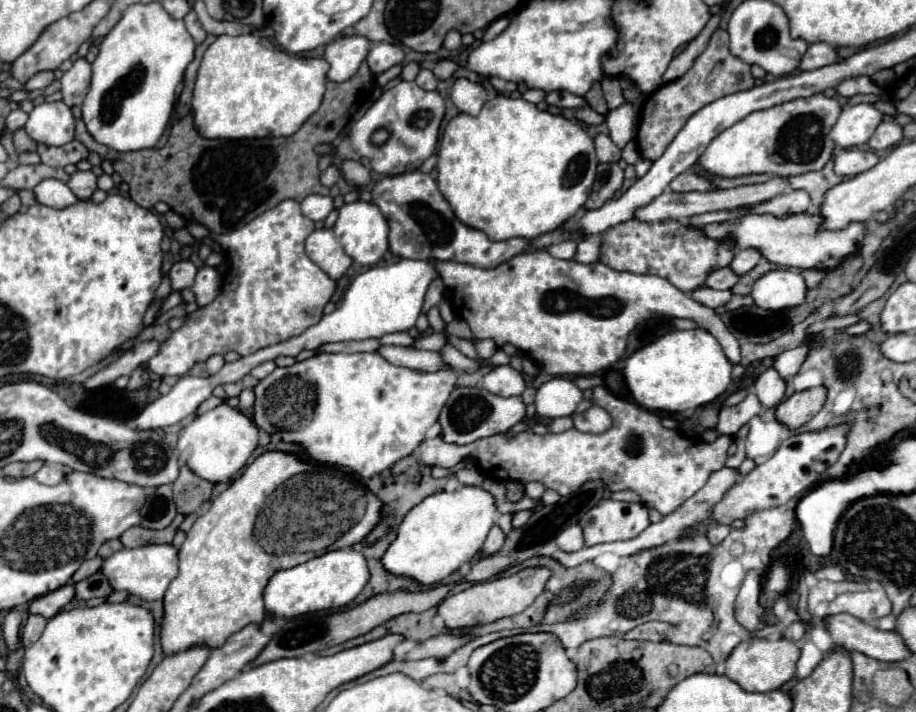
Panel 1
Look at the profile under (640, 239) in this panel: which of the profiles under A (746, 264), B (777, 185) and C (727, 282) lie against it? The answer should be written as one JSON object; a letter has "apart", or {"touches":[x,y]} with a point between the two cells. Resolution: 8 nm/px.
{"A":{"touches":[732,258]},"B":{"touches":[659,221]},"C":{"touches":[712,271]}}

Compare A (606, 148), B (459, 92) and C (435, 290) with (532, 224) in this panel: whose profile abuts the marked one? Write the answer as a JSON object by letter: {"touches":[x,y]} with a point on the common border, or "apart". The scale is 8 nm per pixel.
{"A":{"touches":[595,150]},"B":{"touches":[476,114]},"C":"apart"}

